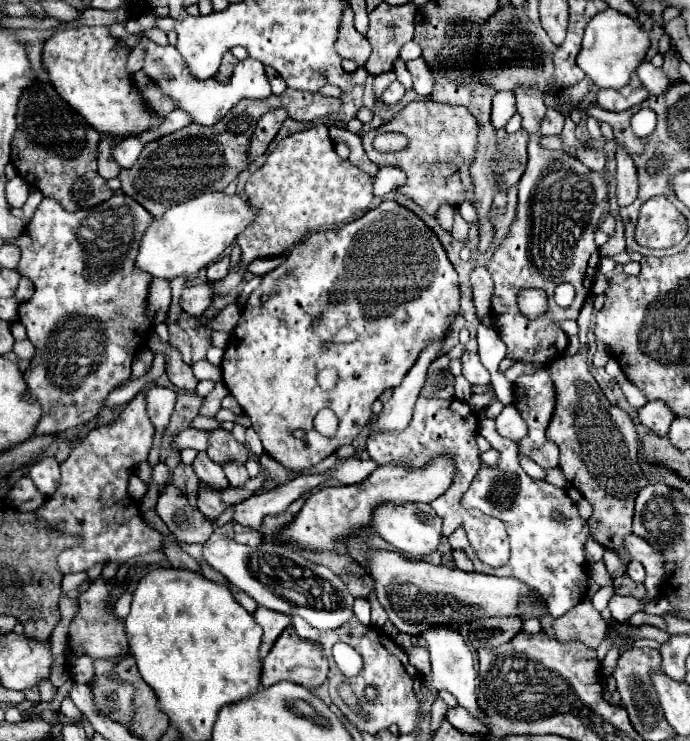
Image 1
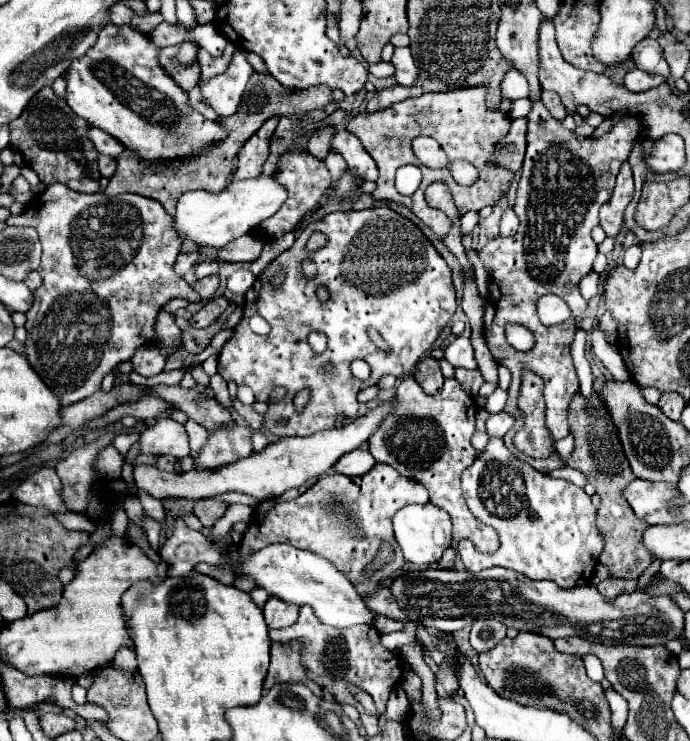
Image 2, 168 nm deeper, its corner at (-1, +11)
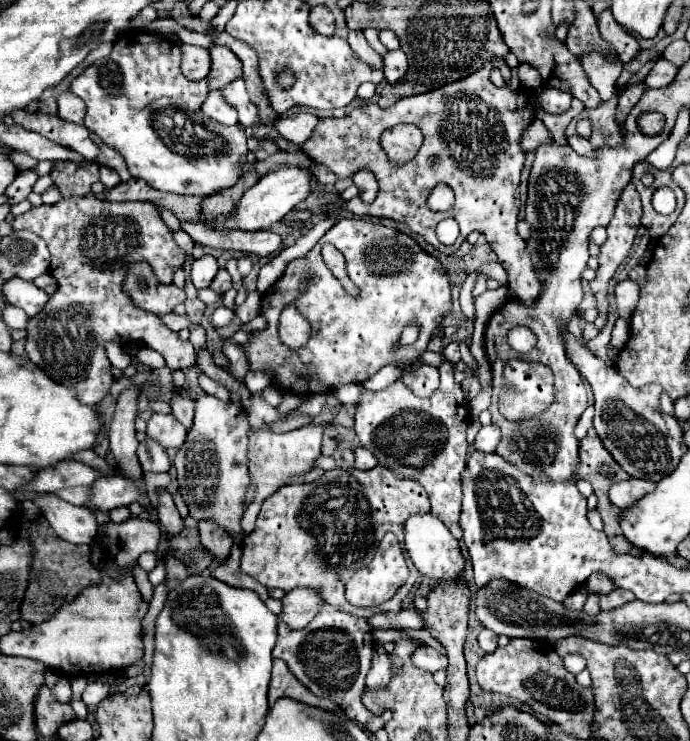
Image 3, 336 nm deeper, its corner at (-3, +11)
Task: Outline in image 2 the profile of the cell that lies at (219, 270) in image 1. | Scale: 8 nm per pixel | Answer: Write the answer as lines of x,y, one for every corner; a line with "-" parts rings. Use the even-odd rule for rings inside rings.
205,261
205,263
199,263
197,269
195,269
195,277
197,279
203,279
203,277
209,277
209,275
215,275
219,271
219,263
217,261

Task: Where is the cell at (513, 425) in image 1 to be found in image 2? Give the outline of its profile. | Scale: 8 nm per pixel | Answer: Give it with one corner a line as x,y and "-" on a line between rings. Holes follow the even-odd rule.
503,411
501,413
495,413
495,415
489,415
489,419
485,423
485,431
487,431
489,437
503,437
511,429
513,421
515,419
511,415
503,413

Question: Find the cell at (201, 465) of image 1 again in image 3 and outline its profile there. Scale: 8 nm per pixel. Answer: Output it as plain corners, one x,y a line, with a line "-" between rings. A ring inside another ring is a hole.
175,397
175,399
171,399
171,407
173,407
173,415
175,415
185,427
191,427
191,423
193,423
193,401

